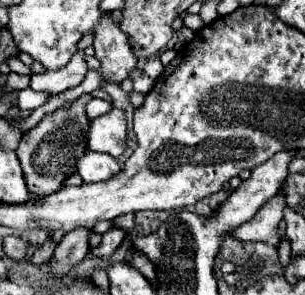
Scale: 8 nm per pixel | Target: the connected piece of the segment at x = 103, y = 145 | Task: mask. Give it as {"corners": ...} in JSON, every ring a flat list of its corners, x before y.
{"corners":[[113,108,111,112,91,120,89,128,89,150,105,152,119,158,125,150,127,124,123,110]]}

